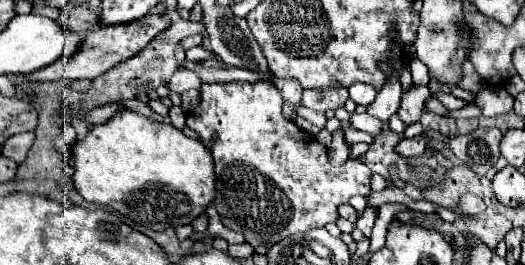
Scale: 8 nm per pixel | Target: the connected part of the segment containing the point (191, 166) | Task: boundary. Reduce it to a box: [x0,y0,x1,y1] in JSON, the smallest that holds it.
[73,110,217,230]

